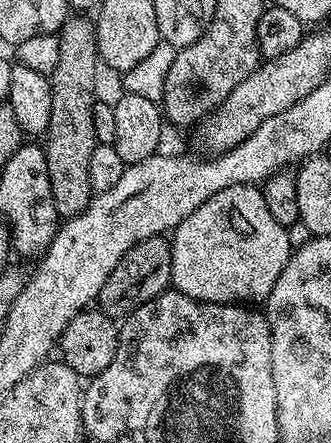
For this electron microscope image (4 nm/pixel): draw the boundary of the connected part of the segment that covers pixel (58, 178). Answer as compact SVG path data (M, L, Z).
M72 16L58 31L58 68L50 76L52 83L52 100L50 102L50 124L46 131L48 144L43 147L48 161L49 184L52 189L50 202L57 210L61 219L77 218L91 204L94 191L90 180L90 156L98 145L98 127L96 125L96 66L98 55L96 52L96 28L84 16Z

